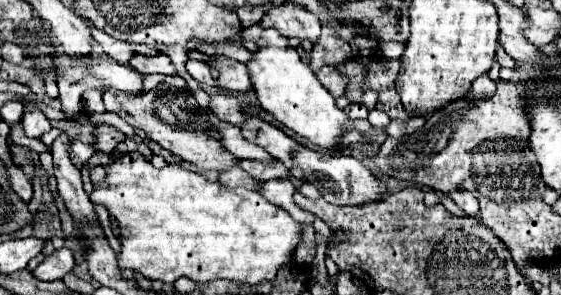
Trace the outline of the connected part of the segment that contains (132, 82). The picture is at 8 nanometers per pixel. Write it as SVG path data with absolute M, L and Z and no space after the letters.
M53 38L53 46L57 46L57 56L53 58L55 62L55 72L57 72L57 84L59 84L59 100L63 104L63 112L65 114L79 114L77 108L81 106L81 94L85 92L85 88L97 88L97 86L115 86L117 90L123 92L131 92L131 94L143 94L143 76L139 72L135 72L129 66L123 66L119 62L109 60L107 56L91 56L91 58L81 58L75 60L69 58L67 54L61 52L61 44Z

